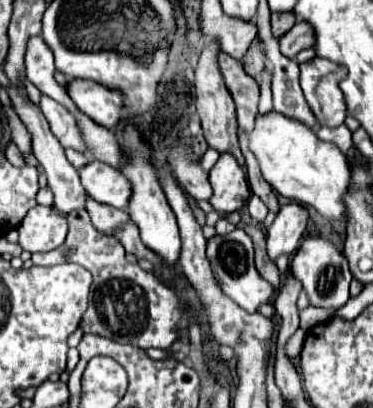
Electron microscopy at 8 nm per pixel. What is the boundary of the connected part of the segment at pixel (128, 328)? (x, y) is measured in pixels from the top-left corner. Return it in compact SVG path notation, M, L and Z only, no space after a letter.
M80 209L76 213L68 213L68 237L66 241L48 253L36 253L32 255L32 263L34 265L58 265L58 263L78 263L82 267L86 267L92 273L92 287L90 287L90 295L88 295L88 309L82 315L80 327L84 333L92 333L92 335L100 335L100 337L108 337L112 341L118 343L126 343L126 345L136 345L138 349L148 349L148 347L158 347L158 349L168 349L174 341L176 341L176 321L180 319L180 311L178 311L178 297L176 293L162 285L152 273L144 271L138 263L130 263L126 261L124 255L124 247L120 245L120 241L116 241L116 237L104 235L100 233L90 217L88 211Z

